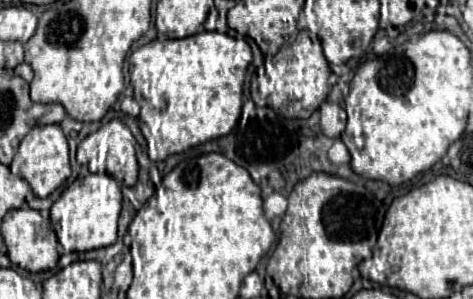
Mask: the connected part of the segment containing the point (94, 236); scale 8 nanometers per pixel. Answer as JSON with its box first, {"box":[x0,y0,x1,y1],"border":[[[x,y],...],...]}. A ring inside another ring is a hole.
{"box":[51,174,121,252],"border":[[[107,174],[79,176],[51,206],[51,224],[65,252],[87,252],[111,246],[117,240],[117,220],[121,212],[121,188]]]}

